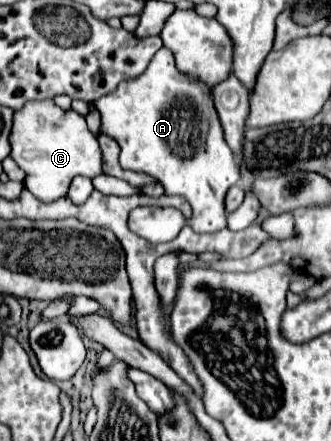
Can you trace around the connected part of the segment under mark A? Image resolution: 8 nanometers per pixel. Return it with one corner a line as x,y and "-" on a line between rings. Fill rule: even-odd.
162,48
156,52
154,60
150,60
146,72
134,80
122,82
114,92
102,96
94,102
96,108
102,114
102,126
100,134
110,136
120,146
120,166
124,170
144,172
156,182
162,184
164,194
170,196
170,192
184,196
192,206
192,228
198,234
210,234
226,228
226,210
224,210
224,196
230,186
240,182
240,166
234,160
234,152
228,148
224,140
224,130
218,120
212,92
210,88
184,74
178,72
174,64
174,54
168,48

